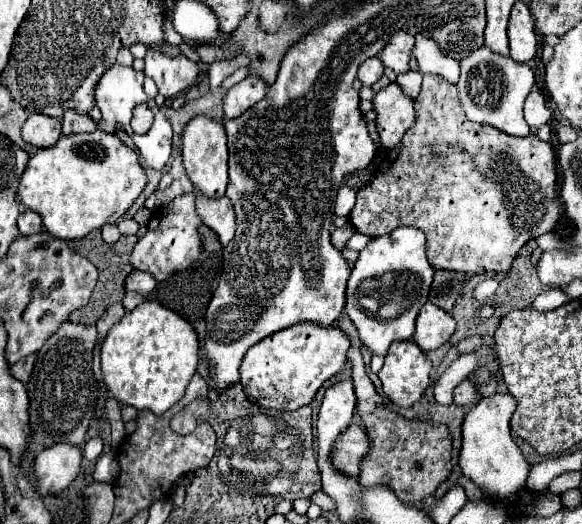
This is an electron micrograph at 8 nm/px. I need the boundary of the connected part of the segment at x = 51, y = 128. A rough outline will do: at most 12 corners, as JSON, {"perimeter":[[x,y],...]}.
{"perimeter":[[31,114],[21,136],[37,148],[53,146],[61,122],[45,114]]}

